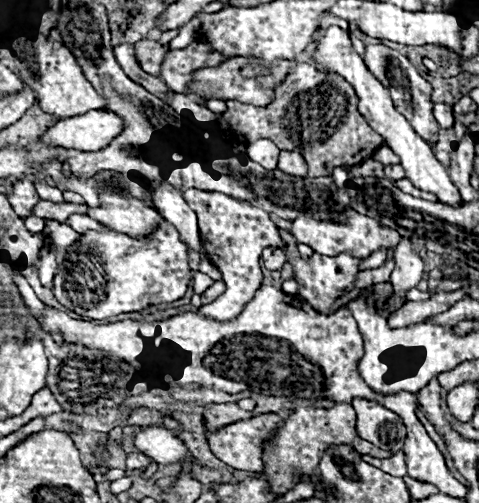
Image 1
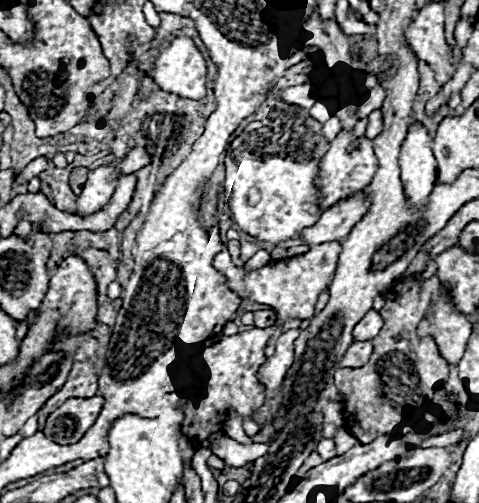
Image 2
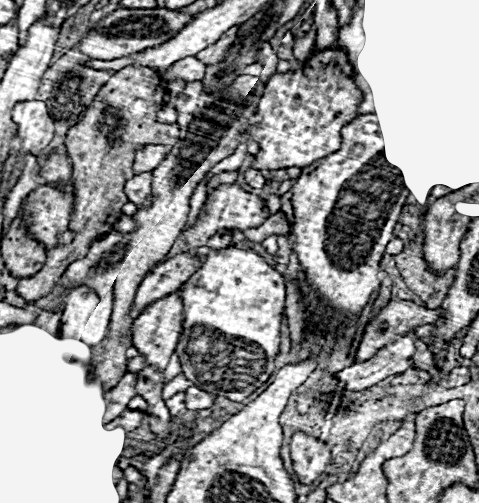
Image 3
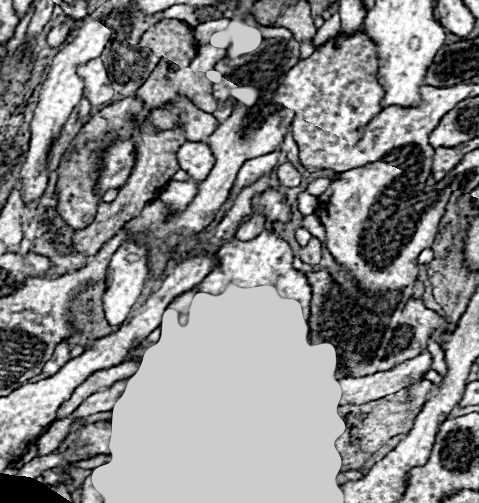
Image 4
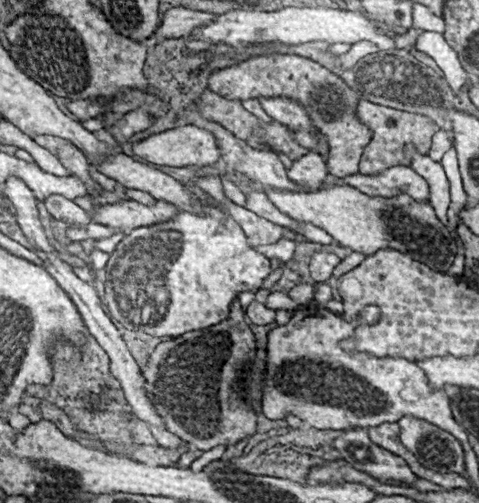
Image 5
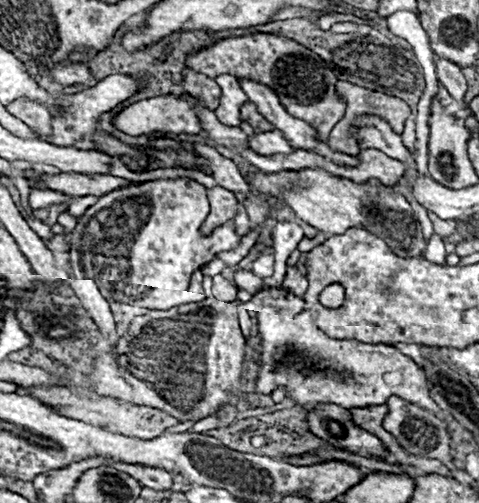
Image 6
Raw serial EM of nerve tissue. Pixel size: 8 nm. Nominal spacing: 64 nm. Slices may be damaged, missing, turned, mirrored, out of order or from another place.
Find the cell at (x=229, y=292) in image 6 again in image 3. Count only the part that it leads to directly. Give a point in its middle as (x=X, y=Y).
(x=283, y=255)

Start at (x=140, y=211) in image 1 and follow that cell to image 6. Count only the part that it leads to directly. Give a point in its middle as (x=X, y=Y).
(x=72, y=185)

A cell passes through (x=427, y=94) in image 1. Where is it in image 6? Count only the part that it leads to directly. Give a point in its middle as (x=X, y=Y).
(x=449, y=165)

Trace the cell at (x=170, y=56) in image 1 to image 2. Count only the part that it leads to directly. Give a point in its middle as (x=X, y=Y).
(x=467, y=277)

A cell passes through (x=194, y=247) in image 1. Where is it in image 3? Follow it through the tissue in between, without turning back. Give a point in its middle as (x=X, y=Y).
(x=170, y=276)

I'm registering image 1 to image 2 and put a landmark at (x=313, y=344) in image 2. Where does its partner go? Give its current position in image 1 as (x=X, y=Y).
(x=289, y=204)

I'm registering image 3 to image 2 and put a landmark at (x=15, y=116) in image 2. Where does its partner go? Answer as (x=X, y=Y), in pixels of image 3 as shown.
(x=478, y=425)

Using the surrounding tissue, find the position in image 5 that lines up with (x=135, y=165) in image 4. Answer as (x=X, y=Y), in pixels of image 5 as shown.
(x=284, y=118)

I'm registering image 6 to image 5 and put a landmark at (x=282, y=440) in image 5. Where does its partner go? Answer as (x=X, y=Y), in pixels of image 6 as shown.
(x=264, y=417)

